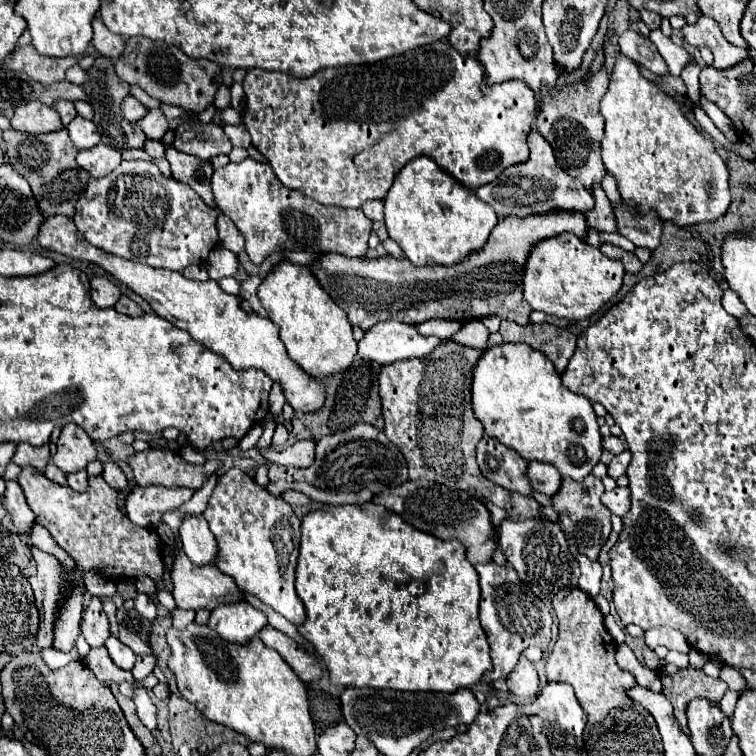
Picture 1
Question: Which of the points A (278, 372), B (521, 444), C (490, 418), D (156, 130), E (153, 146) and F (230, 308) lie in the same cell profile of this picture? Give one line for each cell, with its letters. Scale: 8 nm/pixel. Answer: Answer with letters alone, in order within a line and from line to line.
A F
B C
D
E

